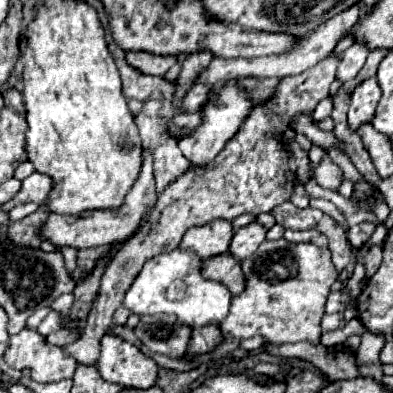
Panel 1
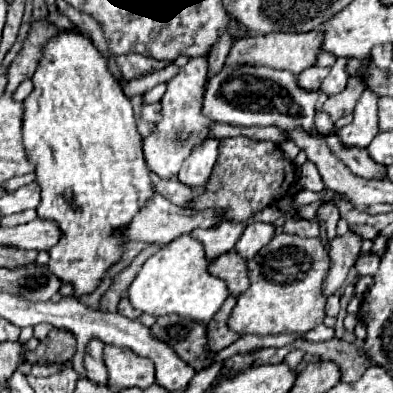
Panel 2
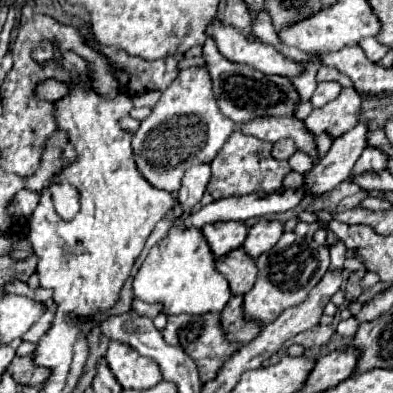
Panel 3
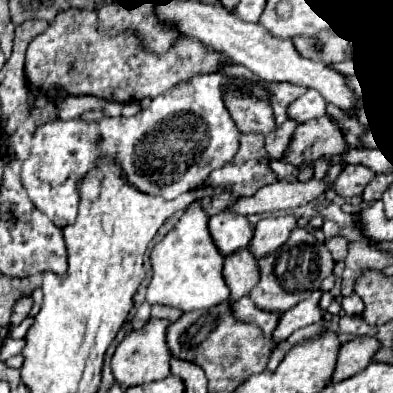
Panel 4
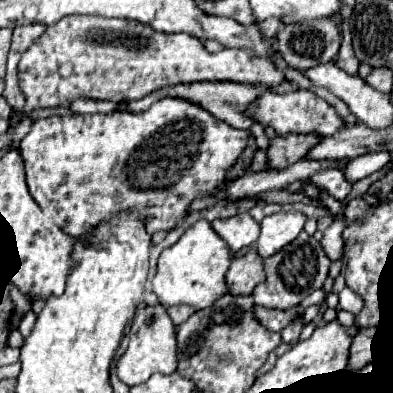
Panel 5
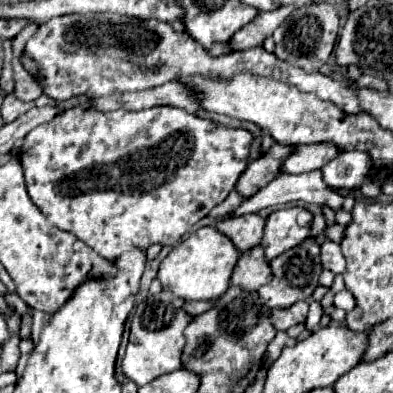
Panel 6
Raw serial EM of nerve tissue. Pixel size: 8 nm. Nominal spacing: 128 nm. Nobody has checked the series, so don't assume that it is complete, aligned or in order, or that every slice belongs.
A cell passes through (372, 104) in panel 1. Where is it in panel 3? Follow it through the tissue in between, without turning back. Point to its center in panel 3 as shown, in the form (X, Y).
(325, 177)

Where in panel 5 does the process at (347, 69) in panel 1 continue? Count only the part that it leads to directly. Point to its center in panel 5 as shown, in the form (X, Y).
(304, 112)

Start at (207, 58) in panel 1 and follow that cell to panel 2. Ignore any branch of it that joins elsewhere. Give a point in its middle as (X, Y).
(183, 128)

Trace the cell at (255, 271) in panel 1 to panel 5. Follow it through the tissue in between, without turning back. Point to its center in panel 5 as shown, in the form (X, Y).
(292, 274)

